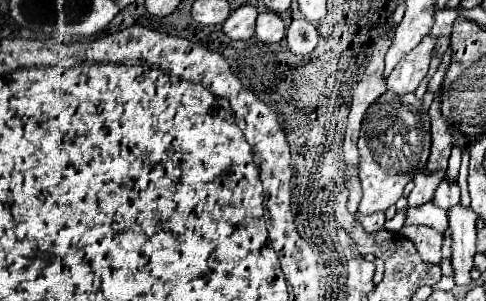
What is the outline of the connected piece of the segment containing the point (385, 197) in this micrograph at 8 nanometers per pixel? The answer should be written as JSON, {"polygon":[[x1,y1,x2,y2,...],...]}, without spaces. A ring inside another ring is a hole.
{"polygon":[[384,92,366,112,362,120,360,140,360,182,362,200,360,214,386,212,402,196,404,186,424,170,430,154,430,120,422,112,422,102,414,94,394,96,394,92]]}

